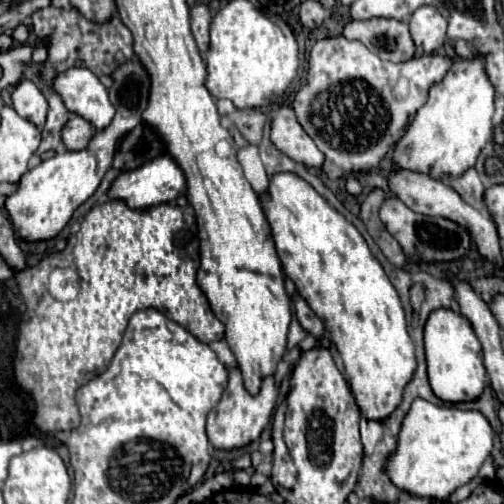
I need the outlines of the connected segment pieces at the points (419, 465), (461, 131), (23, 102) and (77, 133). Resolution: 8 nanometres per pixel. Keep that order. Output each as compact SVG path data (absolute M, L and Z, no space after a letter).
M414 399L398 433L398 447L388 455L384 471L396 487L414 497L444 503L456 489L470 483L492 451L492 427L478 411L440 407Z
M476 53L472 59L462 57L452 63L450 71L440 83L430 87L428 103L418 109L406 135L394 147L394 161L402 169L428 173L434 179L446 175L462 175L468 167L474 167L482 147L492 139L492 115L494 115L494 87L486 73L484 55Z
M22 79L12 93L12 107L20 117L32 121L38 129L44 127L48 103L36 83Z
M80 115L70 117L68 123L62 129L62 143L70 151L82 151L82 149L86 149L92 137L94 137L92 125L86 119L82 119Z

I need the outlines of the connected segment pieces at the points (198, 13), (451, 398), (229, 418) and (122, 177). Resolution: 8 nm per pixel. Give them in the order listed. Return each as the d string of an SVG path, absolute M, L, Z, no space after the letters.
M198 3L190 9L190 25L192 25L192 35L198 43L200 51L208 49L208 25L210 25L212 13L208 9L208 5Z
M436 309L430 313L424 329L428 379L434 395L444 403L468 403L482 395L486 387L486 369L482 363L480 341L472 327L452 309Z
M238 365L228 367L228 387L226 387L220 403L214 409L214 421L212 421L212 417L208 417L208 423L206 423L206 433L208 433L210 443L216 449L230 451L234 447L244 447L250 441L258 439L260 433L264 431L264 427L270 423L270 417L272 417L272 411L276 405L276 397L278 397L278 387L276 387L274 375L268 375L262 379L258 395L250 395L244 387L244 379L242 379Z
M160 155L138 167L138 171L122 171L110 185L108 197L124 201L130 209L142 209L142 207L154 207L158 203L170 203L184 189L186 189L186 179L176 161L170 155Z

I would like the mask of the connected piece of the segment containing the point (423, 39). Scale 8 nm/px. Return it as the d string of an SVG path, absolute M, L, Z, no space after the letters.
M432 5L414 11L410 19L410 33L416 47L422 47L424 53L438 51L446 39L446 25L446 19Z

